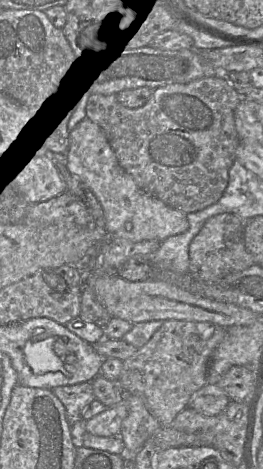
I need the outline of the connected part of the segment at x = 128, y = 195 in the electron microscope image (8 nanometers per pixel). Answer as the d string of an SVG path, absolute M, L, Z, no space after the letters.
M90 120L72 135L66 168L78 177L84 188L97 197L104 212L109 238L125 238L134 243L144 240L164 241L189 228L187 214L153 197L138 187L134 179L119 165L114 151L101 129Z

